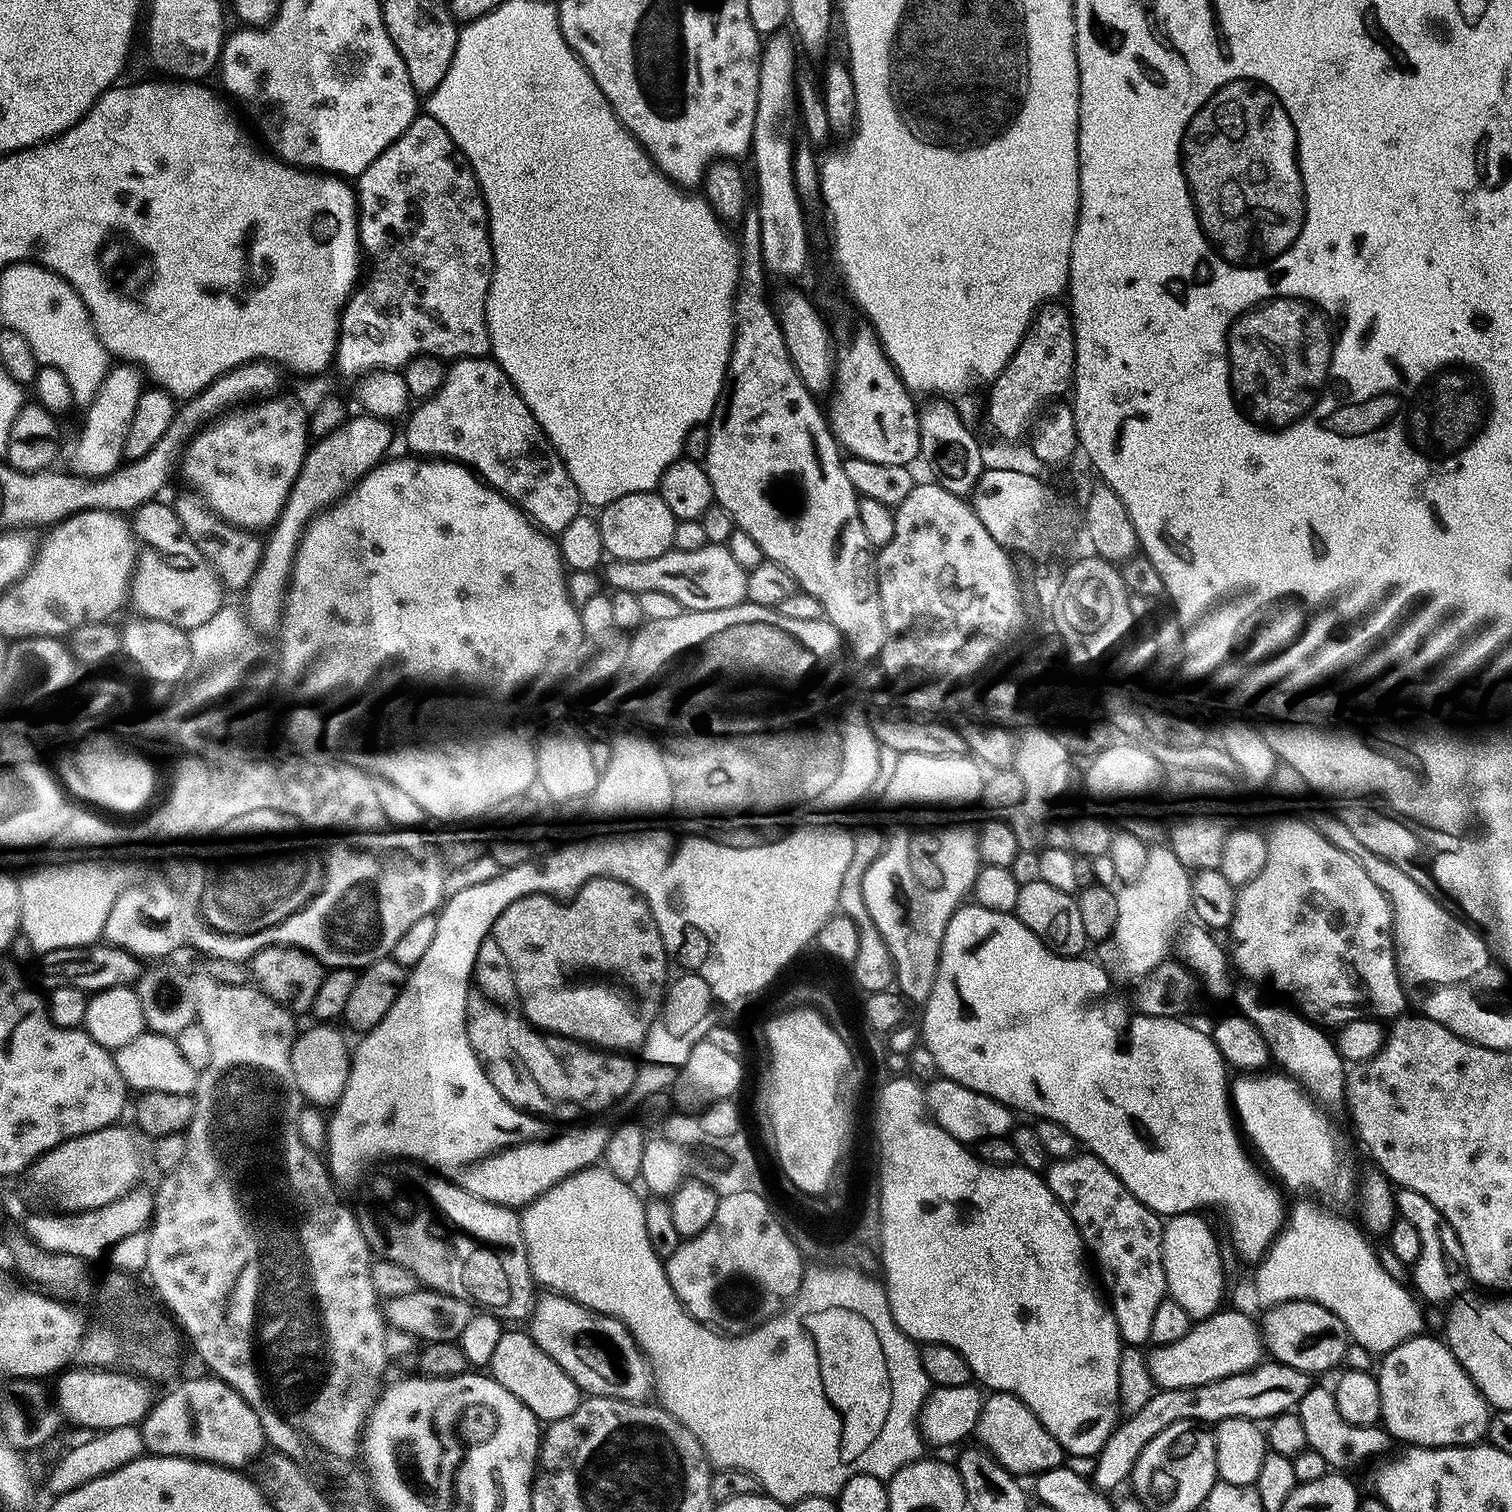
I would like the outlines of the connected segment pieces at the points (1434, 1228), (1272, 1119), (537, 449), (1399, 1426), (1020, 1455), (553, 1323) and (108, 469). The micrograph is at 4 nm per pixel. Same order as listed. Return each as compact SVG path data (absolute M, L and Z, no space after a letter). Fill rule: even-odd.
M1401 1188L1395 1193L1395 1198L1399 1219L1410 1222L1410 1226L1418 1230L1418 1239L1422 1242L1418 1258L1410 1268L1411 1287L1424 1302L1429 1300L1432 1304L1440 1304L1443 1300L1455 1301L1463 1293L1460 1291L1463 1290L1464 1284L1466 1285L1464 1255L1458 1242L1458 1234L1454 1234L1450 1222L1446 1222L1446 1218L1442 1218L1442 1214L1434 1210L1433 1204L1426 1202L1424 1194L1414 1194L1414 1190Z
M1268 1070L1263 1074L1240 1074L1237 1077L1237 1080L1235 1077L1230 1084L1230 1103L1242 1125L1243 1135L1251 1151L1259 1157L1263 1167L1285 1189L1288 1187L1292 1192L1300 1192L1296 1194L1315 1194L1325 1205L1344 1204L1351 1196L1353 1199L1358 1176L1355 1176L1352 1164L1340 1145L1340 1136L1336 1133L1335 1126L1328 1121L1328 1112L1305 1091L1303 1085L1291 1076L1276 1070Z
M462 356L447 365L444 373L444 381L440 389L427 400L419 401L407 413L406 421L408 425L404 428L404 440L408 443L407 451L415 454L420 458L439 458L442 460L455 460L457 464L464 464L467 468L472 469L485 484L488 484L494 490L498 490L510 503L515 504L533 524L542 532L549 534L558 534L562 530L566 530L566 526L570 526L570 522L574 522L574 518L581 515L582 501L578 494L578 486L574 486L574 482L570 478L568 468L564 465L564 460L558 454L558 450L550 442L550 438L542 430L542 426L538 426L538 422L534 418L534 414L530 414L530 406L526 406L526 402L522 402L522 398L518 394L518 390L510 382L510 378L502 370L502 366L498 366L496 361L488 356Z
M1428 1335L1412 1336L1406 1342L1394 1346L1394 1350L1383 1353L1381 1360L1384 1361L1381 1364L1379 1361L1382 1428L1384 1424L1385 1430L1394 1439L1405 1440L1405 1445L1418 1448L1458 1448L1483 1441L1488 1431L1488 1401L1480 1393L1475 1379L1468 1375L1467 1367L1458 1362L1455 1351L1443 1339L1435 1340Z
M989 1391L984 1397L982 1414L978 1414L974 1433L979 1447L985 1450L1002 1465L1006 1471L1017 1478L1031 1474L1050 1471L1051 1468L1063 1465L1066 1460L1064 1447L1054 1439L1050 1430L1014 1394L1009 1392Z
M544 1294L544 1296L535 1301L532 1306L532 1315L526 1321L526 1331L532 1337L532 1341L539 1346L546 1354L550 1354L550 1358L554 1358L554 1362L558 1362L558 1366L562 1366L562 1370L566 1370L566 1374L570 1374L572 1381L582 1390L586 1390L588 1396L612 1396L616 1400L634 1400L640 1402L640 1392L650 1392L650 1385L644 1381L644 1372L649 1368L648 1361L644 1358L644 1352L633 1338L632 1332L618 1318L607 1316L604 1312L596 1312L592 1308L587 1308L584 1304L578 1303L577 1300L571 1300L568 1296L559 1294Z
M123 362L109 367L96 397L86 406L84 425L76 440L75 471L85 478L109 476L125 463L126 436L130 434L130 422L134 422L134 410L140 393L146 387L141 369ZM117 367L117 368L116 368Z

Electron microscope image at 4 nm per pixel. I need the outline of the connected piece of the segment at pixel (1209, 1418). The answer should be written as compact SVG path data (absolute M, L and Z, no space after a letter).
M1266 1360L1249 1371L1228 1375L1202 1386L1178 1390L1159 1389L1138 1412L1127 1415L1117 1423L1103 1450L1095 1459L1093 1485L1099 1491L1109 1492L1108 1490L1116 1487L1123 1479L1125 1481L1131 1475L1133 1464L1146 1443L1174 1422L1192 1420L1196 1423L1217 1424L1232 1417L1246 1417L1248 1420L1266 1422L1278 1413L1291 1411L1311 1387L1312 1378L1309 1373L1294 1370L1293 1367L1273 1360Z

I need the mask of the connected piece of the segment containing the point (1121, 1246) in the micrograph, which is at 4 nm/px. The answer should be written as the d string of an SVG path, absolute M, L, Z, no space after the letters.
M1091 1154L1052 1160L1046 1168L1048 1188L1070 1214L1084 1239L1085 1249L1100 1267L1099 1279L1108 1287L1106 1300L1125 1345L1144 1346L1150 1341L1154 1313L1166 1299L1168 1287L1162 1270L1164 1220L1150 1209L1102 1162Z

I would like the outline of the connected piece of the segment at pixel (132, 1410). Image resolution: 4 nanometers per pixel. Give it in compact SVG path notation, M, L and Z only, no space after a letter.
M73 1366L57 1375L54 1403L61 1417L80 1428L112 1431L116 1427L137 1426L154 1403L153 1385L131 1371L101 1370L87 1366Z

